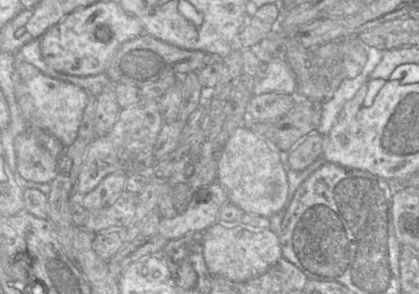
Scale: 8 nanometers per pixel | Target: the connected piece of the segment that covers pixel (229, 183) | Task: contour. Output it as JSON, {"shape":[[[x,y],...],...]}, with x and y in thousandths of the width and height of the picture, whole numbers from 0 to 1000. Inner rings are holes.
{"shape":[[[573,429],[544,473],[518,565],[518,619],[544,660],[547,687],[585,724],[644,741],[680,697],[687,667],[685,582],[663,503],[599,439]]]}

